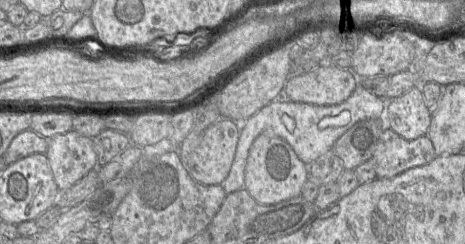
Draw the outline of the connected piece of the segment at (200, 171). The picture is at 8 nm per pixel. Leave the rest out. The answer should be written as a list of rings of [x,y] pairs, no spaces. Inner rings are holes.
[[[221,118],[204,132],[199,145],[184,159],[184,165],[195,181],[221,185],[228,176],[240,137],[240,124]]]

